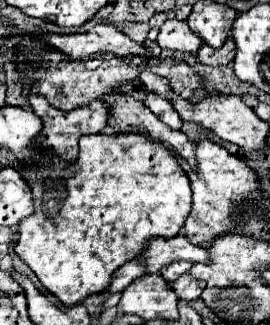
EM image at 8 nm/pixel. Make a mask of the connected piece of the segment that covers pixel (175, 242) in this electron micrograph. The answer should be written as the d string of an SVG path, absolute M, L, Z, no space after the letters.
M177 234L175 238L153 238L147 246L147 250L139 256L145 258L147 270L151 274L157 274L163 266L175 262L175 260L189 260L189 262L209 262L209 254L201 246L193 246L185 236Z

